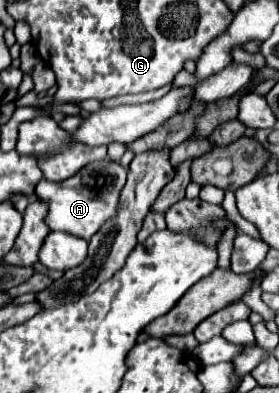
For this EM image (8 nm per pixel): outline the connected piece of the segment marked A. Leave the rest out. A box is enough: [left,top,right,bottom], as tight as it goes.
[35,162,127,240]

